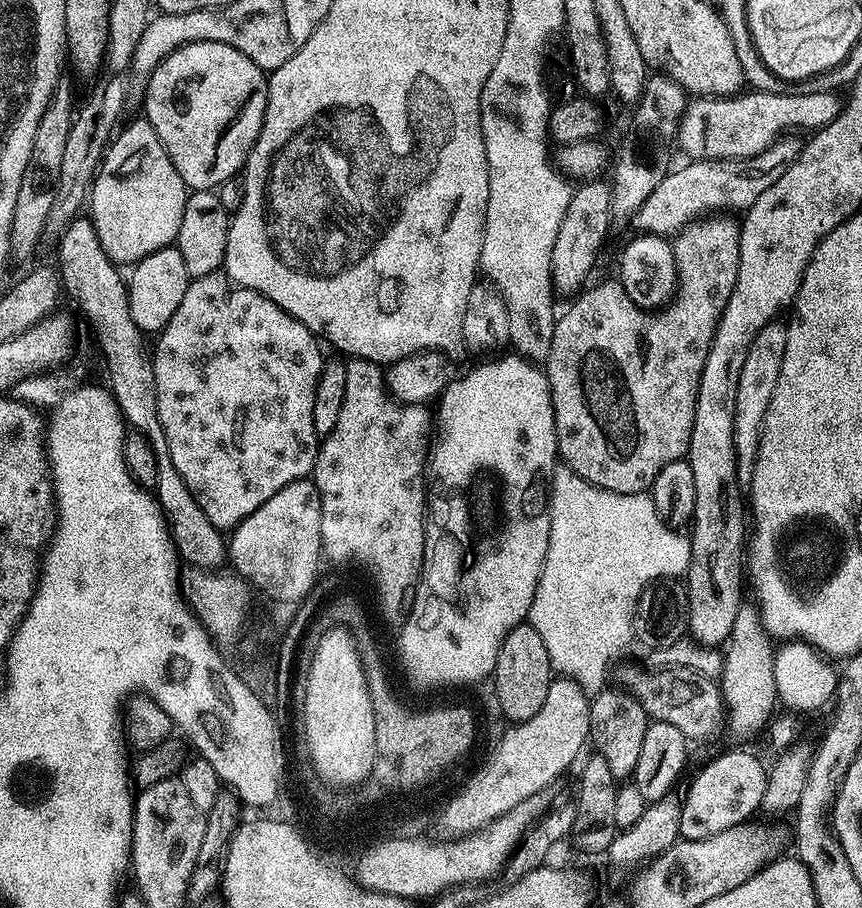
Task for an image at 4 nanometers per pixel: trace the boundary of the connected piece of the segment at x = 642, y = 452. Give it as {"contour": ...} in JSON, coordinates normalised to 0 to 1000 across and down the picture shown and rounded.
{"contour":[[[840,238],[814,240],[800,247],[783,261],[780,274],[784,285],[787,329],[778,337],[771,338],[765,346],[755,346],[753,343],[741,339],[731,328],[731,324],[726,324],[726,319],[719,313],[718,307],[715,306],[703,309],[702,313],[691,314],[683,322],[680,322],[681,319],[674,320],[672,323],[674,326],[655,344],[653,340],[648,345],[643,359],[643,377],[638,377],[638,390],[633,398],[636,424],[640,427],[640,446],[643,447],[643,465],[645,466],[645,497],[648,506],[658,514],[665,515],[680,531],[684,531],[695,537],[708,540],[712,544],[752,542],[755,539],[759,526],[763,526],[763,518],[768,518],[768,513],[797,503],[798,492],[800,491],[800,478],[805,474],[805,447],[807,446],[807,435],[810,434],[810,421],[814,416],[814,403],[819,403],[819,390],[824,385],[824,377],[828,372],[828,363],[833,359],[838,341],[847,328],[847,319],[852,319],[852,311],[856,306],[858,247],[849,242],[853,241]]]}

